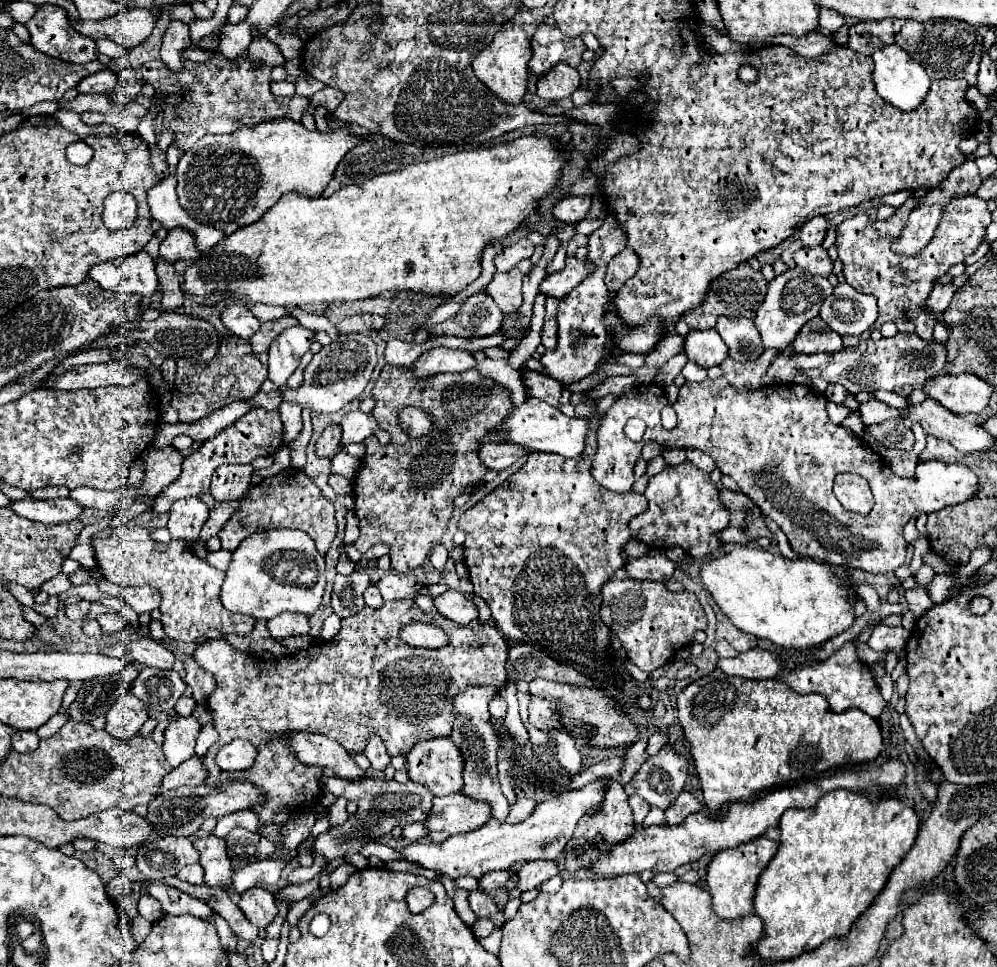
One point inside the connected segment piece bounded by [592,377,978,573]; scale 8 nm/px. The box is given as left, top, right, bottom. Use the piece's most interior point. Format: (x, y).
(776, 442)

